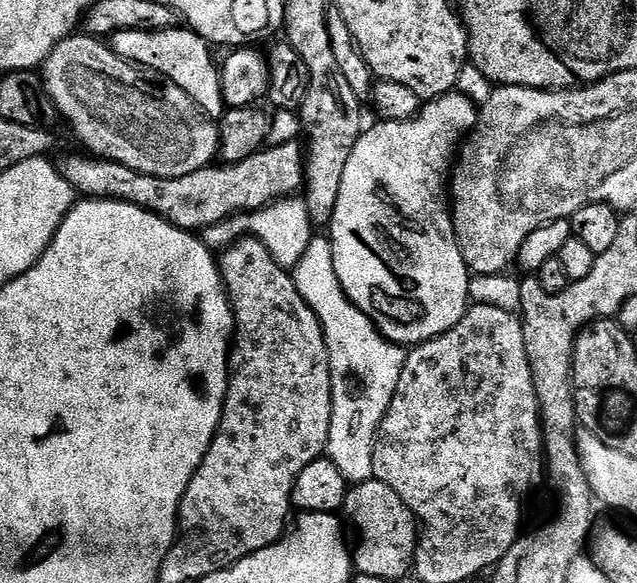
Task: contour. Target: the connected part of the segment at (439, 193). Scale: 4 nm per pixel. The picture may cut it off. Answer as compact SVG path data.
M459 92L442 94L439 98L431 98L418 111L415 118L410 118L407 122L384 122L379 121L378 126L367 129L358 137L356 148L352 148L352 156L348 156L348 164L344 168L344 180L340 180L340 197L336 200L336 212L332 216L328 227L328 237L332 244L332 260L336 276L348 300L360 308L374 325L377 326L379 333L384 335L390 342L403 348L413 348L421 342L432 340L444 332L448 332L457 322L464 317L470 300L470 279L472 277L470 269L466 266L464 256L458 247L458 241L454 235L454 220L451 207L448 205L448 175L452 170L452 159L456 151L461 147L464 139L478 123L479 107L474 106L470 98L465 98Z

